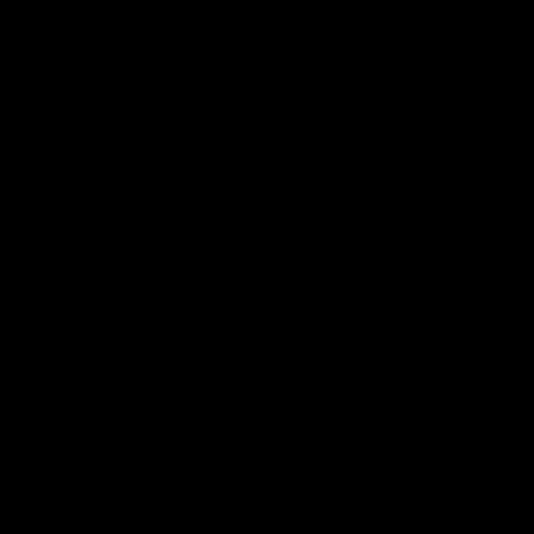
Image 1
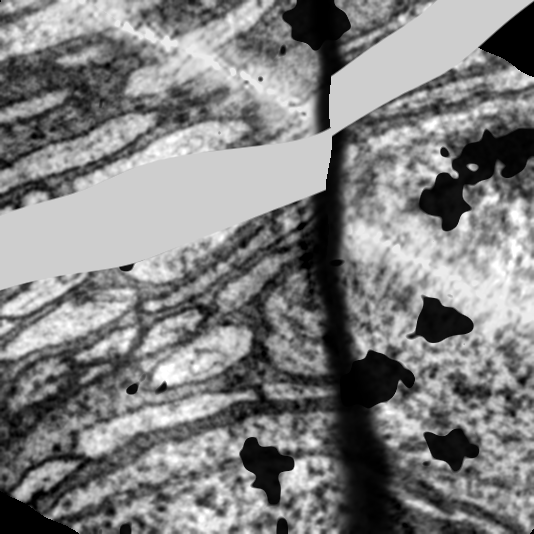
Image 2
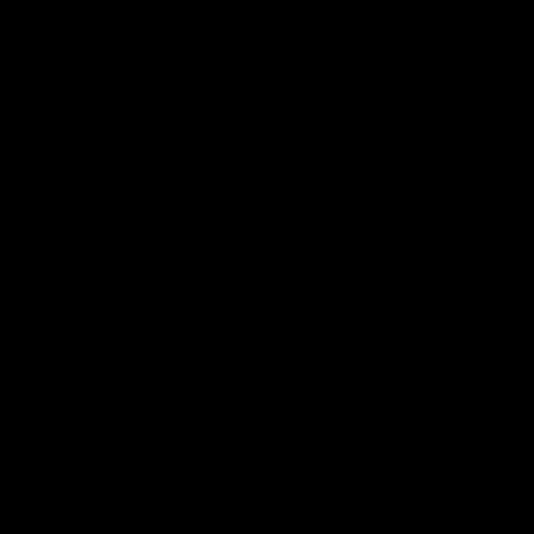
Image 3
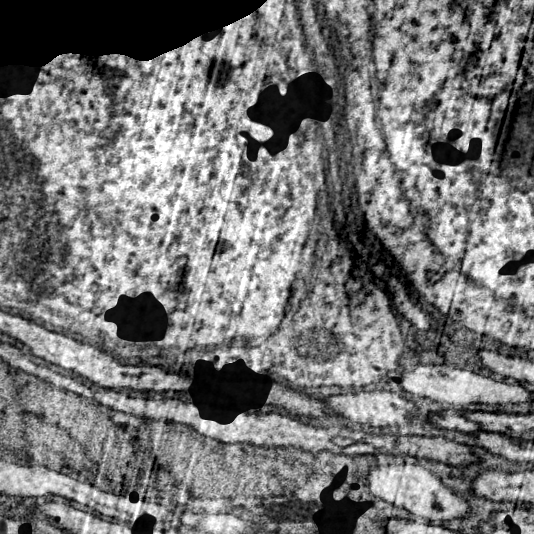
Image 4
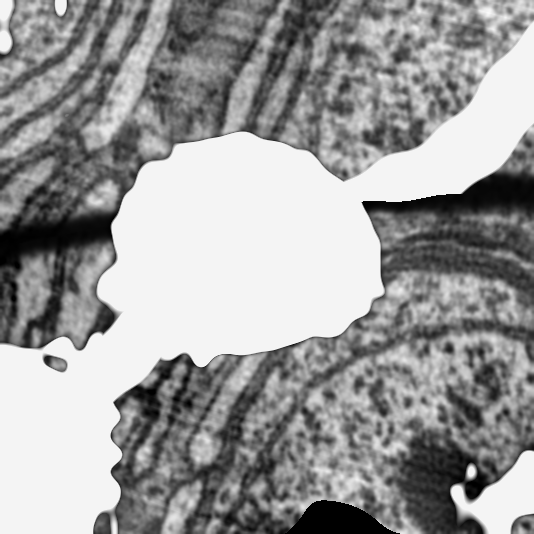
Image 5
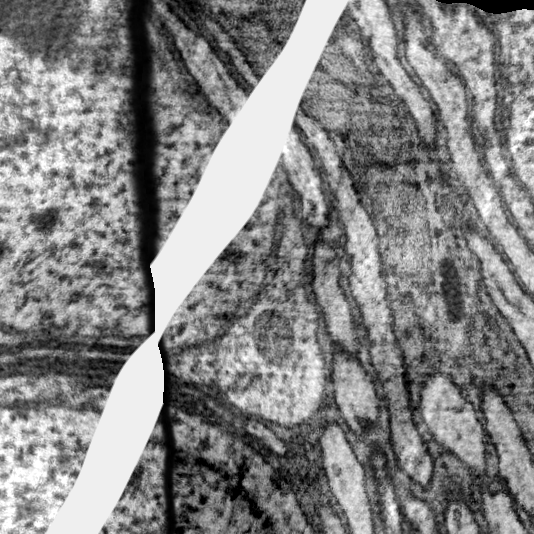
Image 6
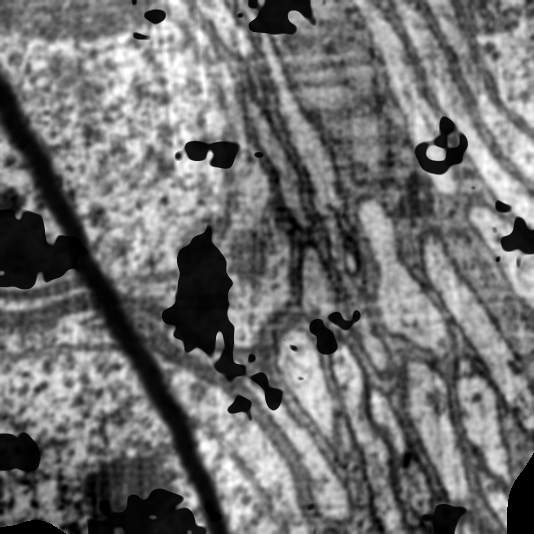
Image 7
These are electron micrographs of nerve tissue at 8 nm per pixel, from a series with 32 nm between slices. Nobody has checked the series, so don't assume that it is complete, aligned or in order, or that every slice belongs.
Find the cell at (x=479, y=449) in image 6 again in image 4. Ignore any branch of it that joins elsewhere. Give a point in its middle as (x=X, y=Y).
(x=409, y=485)

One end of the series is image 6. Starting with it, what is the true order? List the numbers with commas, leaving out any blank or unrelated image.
6, 4, 7, 5, 2

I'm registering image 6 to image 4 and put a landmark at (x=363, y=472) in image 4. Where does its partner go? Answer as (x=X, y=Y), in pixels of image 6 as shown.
(x=421, y=365)

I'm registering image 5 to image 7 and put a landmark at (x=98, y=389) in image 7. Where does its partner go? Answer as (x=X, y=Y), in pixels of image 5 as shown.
(x=479, y=376)

